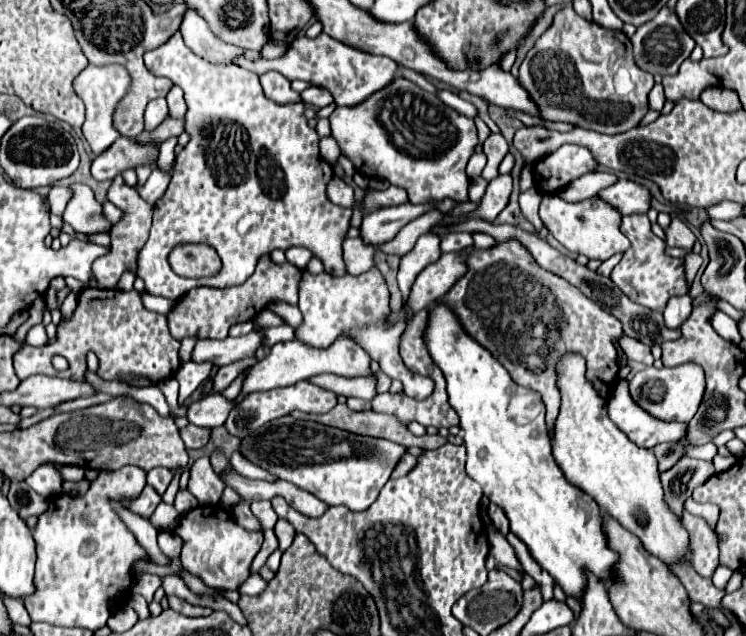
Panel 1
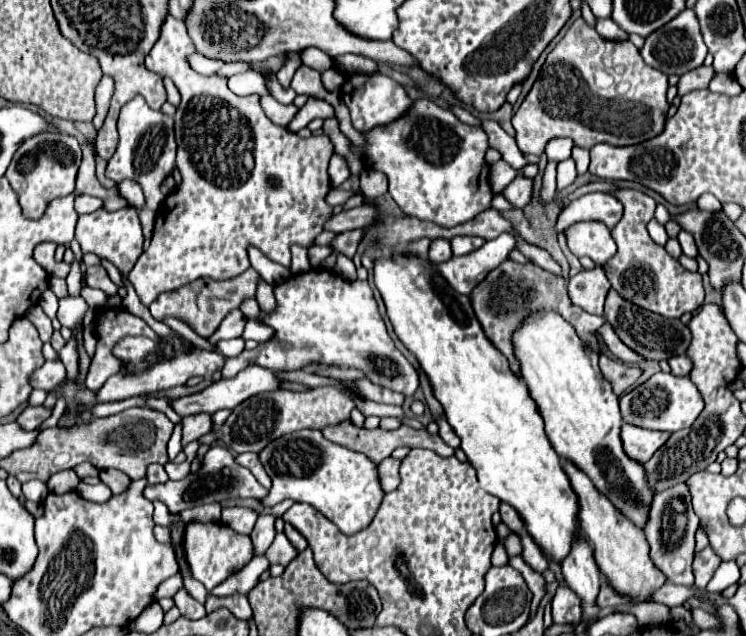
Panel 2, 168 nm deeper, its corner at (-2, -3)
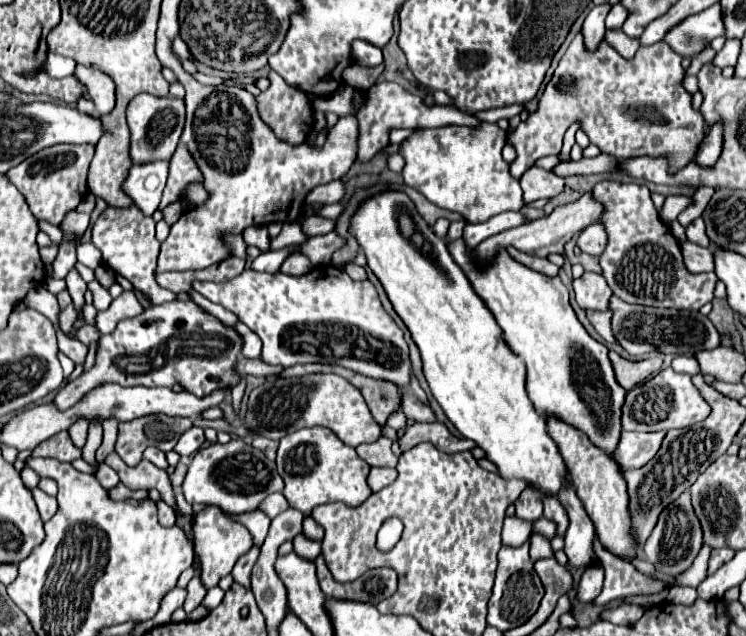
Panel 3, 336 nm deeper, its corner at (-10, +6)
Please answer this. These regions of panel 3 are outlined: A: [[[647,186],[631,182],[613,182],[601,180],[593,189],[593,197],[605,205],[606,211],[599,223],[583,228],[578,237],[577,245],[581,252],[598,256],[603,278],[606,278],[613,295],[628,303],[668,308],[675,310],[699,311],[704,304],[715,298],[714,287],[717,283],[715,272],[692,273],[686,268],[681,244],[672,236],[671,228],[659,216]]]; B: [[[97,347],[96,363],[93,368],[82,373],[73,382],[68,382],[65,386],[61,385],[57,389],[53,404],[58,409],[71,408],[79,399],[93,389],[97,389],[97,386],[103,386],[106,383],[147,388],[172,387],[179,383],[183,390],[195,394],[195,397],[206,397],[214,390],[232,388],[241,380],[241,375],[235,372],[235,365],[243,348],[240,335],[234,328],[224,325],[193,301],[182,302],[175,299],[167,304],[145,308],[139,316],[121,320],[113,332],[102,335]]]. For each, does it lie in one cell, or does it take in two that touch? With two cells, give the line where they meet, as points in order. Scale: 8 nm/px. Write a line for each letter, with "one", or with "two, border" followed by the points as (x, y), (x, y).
A: two, border (599, 223), (605, 227), (607, 242), (603, 251), (598, 256)
B: one

